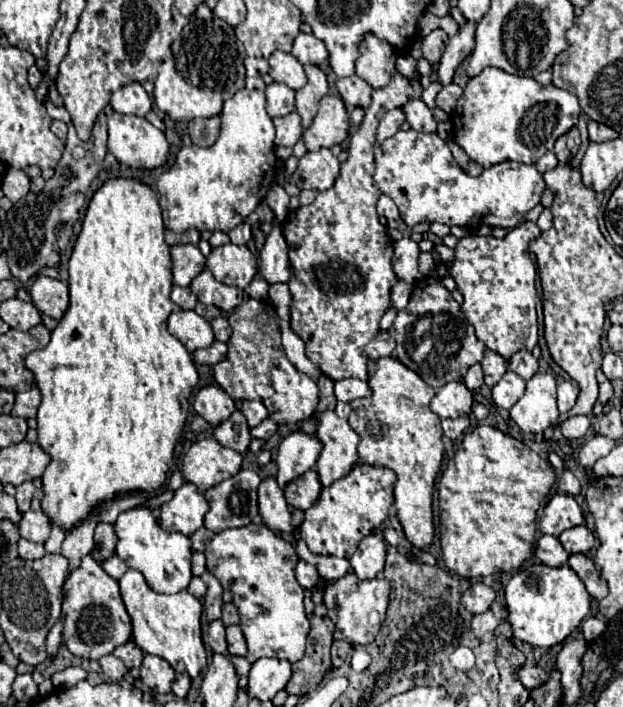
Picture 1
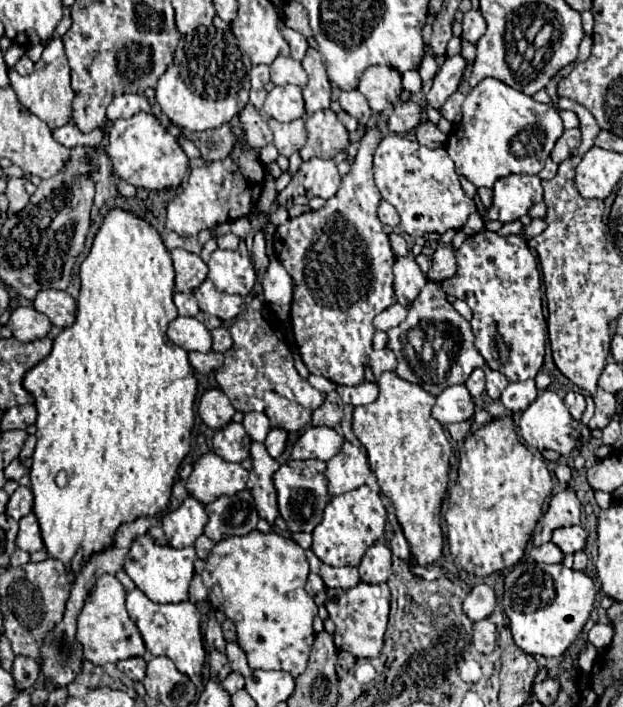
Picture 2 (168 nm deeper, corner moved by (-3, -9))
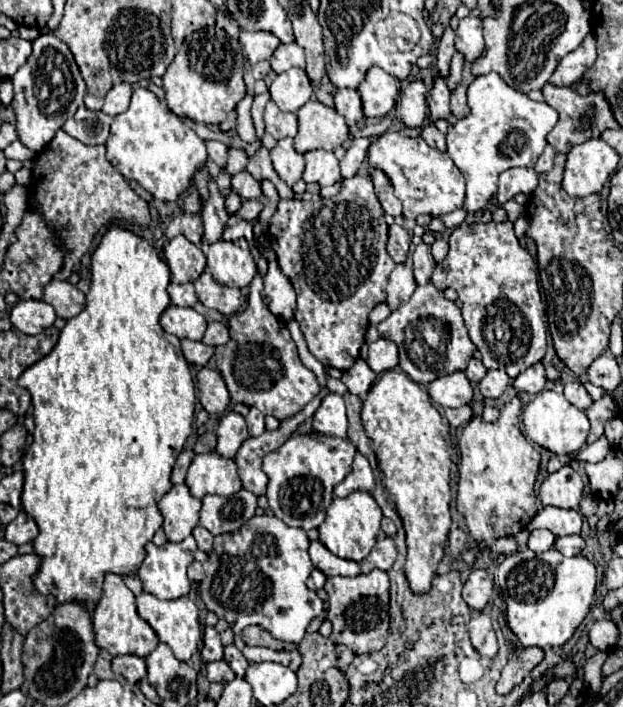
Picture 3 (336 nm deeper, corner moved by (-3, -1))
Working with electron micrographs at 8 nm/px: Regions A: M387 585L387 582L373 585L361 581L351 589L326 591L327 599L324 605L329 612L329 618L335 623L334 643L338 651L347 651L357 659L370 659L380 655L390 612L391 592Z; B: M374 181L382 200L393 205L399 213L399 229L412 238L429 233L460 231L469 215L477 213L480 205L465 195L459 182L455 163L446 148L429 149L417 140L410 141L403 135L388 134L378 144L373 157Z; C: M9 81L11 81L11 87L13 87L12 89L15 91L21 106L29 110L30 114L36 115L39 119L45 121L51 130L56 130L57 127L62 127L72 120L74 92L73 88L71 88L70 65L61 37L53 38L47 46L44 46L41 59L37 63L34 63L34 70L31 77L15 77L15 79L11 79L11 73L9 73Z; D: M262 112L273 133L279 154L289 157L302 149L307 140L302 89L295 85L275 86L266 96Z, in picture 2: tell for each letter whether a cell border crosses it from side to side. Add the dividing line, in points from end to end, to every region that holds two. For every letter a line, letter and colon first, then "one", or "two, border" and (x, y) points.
A: one
B: one
C: one
D: two, border (268, 118), (274, 118), (280, 122), (303, 118)

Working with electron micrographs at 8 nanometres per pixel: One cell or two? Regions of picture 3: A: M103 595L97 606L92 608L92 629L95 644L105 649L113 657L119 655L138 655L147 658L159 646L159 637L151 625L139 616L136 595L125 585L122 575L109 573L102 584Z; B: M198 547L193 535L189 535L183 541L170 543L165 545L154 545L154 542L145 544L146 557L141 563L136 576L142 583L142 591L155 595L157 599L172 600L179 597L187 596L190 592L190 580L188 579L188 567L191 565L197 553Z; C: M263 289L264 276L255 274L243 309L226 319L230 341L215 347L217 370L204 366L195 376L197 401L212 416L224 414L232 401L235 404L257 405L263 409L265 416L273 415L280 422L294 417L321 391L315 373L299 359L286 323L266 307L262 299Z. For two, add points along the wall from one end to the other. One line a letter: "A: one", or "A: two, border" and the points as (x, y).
A: one
B: one
C: two, border (218, 369), (225, 385), (231, 400)

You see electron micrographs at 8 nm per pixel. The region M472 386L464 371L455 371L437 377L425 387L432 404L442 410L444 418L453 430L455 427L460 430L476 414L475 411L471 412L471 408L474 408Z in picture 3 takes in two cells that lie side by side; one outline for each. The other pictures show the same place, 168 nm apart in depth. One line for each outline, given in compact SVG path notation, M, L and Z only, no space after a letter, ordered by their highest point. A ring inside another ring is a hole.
M455 371L455 373L437 377L425 388L429 392L432 404L442 410L467 404L473 405L474 392L472 386L472 382L467 379L464 371Z
M467 404L457 408L444 408L442 413L451 429L455 430L457 427L457 430L460 430L476 414L475 411L471 412L471 408L474 408L473 405Z

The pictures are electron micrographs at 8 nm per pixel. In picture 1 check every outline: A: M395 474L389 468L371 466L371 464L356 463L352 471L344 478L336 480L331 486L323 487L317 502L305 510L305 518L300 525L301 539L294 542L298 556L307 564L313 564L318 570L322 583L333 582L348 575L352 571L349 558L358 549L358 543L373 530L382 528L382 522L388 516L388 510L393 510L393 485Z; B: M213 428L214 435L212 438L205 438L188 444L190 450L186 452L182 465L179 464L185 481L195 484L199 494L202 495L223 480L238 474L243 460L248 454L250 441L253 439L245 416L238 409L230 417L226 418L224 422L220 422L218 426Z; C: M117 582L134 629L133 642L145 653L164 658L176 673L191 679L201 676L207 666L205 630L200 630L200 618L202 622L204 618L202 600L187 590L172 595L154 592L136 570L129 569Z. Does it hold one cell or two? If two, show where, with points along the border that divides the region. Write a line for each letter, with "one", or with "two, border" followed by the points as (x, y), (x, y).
A: two, border (300, 539), (313, 553), (336, 555), (348, 559)
B: two, border (212, 437), (225, 447), (235, 449), (244, 456)
C: one

